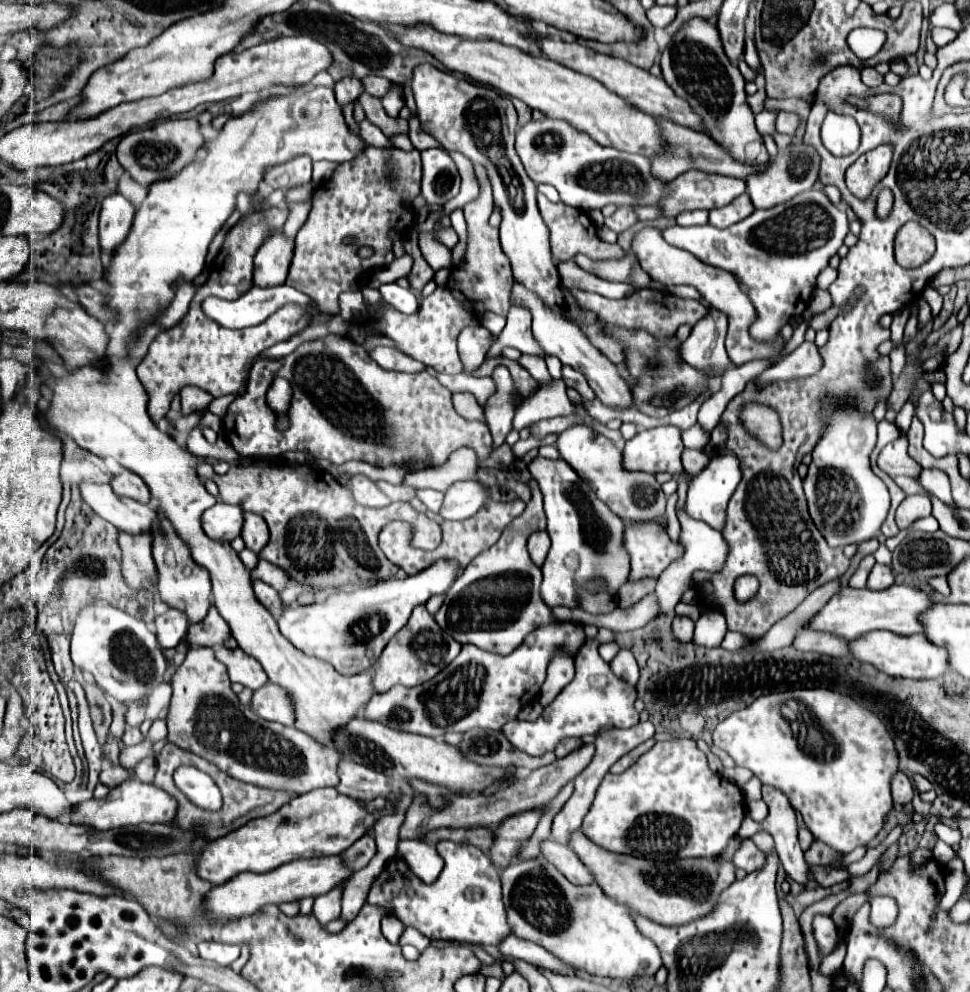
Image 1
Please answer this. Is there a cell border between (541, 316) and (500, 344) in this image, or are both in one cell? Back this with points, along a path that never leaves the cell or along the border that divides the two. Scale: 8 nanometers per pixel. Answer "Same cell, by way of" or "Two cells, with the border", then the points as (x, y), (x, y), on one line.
Two cells, with the border (511, 305), (524, 307), (531, 314), (532, 334), (537, 343), (540, 343), (540, 346), (546, 351), (547, 355)

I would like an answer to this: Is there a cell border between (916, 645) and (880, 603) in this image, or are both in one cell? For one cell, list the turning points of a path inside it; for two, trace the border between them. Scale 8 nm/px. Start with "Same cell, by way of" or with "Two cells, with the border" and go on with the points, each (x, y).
Two cells, with the border (849, 641), (857, 640), (869, 631), (874, 630), (889, 630), (891, 633), (905, 637), (916, 634), (925, 635)

